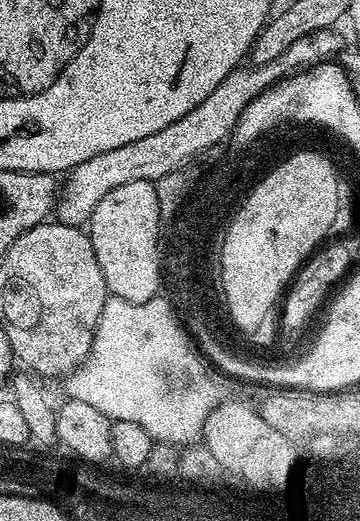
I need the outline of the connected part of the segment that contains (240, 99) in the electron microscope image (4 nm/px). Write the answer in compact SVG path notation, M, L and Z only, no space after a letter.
M323 29L317 33L311 33L308 37L298 39L298 43L292 43L286 51L282 51L282 55L278 55L278 59L274 59L270 63L252 65L247 67L248 69L237 67L233 73L226 75L226 79L222 79L222 83L218 83L218 87L214 87L214 91L210 91L210 95L206 95L206 99L202 99L202 103L198 103L198 107L194 107L194 111L182 115L182 119L178 119L178 123L170 123L170 127L162 127L162 131L154 131L154 135L146 135L146 139L134 139L134 143L126 143L126 147L114 147L114 151L102 151L102 155L94 155L94 159L90 159L86 163L78 163L78 167L69 169L58 189L54 210L55 220L61 225L83 226L92 217L94 207L98 207L98 203L102 203L102 199L106 195L110 195L110 191L114 191L114 187L122 187L122 183L134 183L135 181L155 183L164 176L170 175L172 171L186 167L201 155L204 155L202 153L206 152L207 149L214 148L219 141L221 143L228 141L237 128L236 120L243 115L244 108L260 92L261 96L265 91L271 89L277 81L293 71L300 71L305 67L323 62L325 59L335 58L337 56L335 53L341 52L341 49L339 49L340 37L336 34L336 31Z

